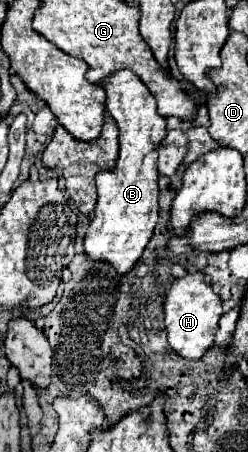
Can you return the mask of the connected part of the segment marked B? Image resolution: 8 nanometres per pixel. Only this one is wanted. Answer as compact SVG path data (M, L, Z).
M120 70L102 82L108 98L106 110L120 130L120 156L112 170L96 176L98 202L84 236L90 260L108 262L118 274L128 274L152 238L158 220L158 144L168 134L166 120L156 110L156 100L132 70Z

